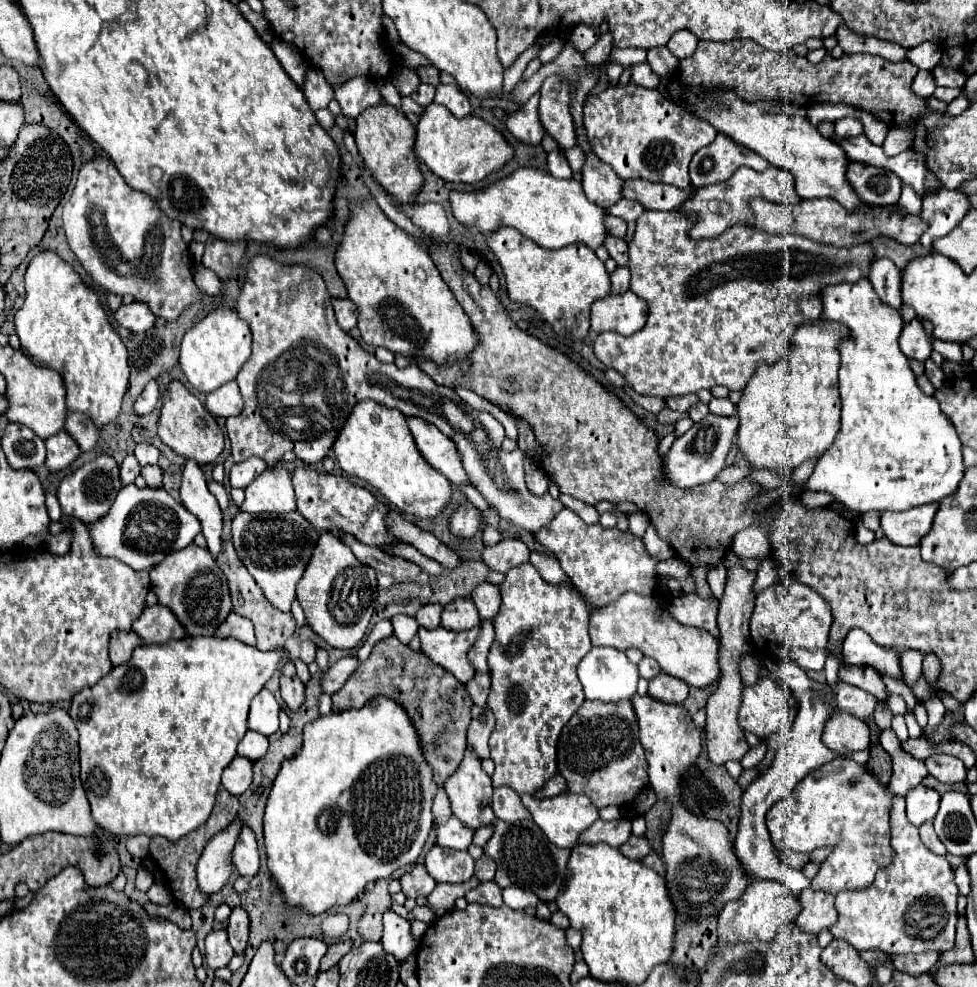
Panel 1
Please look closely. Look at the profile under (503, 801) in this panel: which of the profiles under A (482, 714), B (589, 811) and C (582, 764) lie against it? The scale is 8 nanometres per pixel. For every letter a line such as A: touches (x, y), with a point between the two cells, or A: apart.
A: apart
B: touches (524, 806)
C: apart

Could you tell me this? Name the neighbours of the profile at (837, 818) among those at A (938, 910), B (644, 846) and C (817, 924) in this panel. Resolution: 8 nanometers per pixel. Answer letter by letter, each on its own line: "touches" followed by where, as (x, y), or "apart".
A: touches (880, 868)
B: apart
C: touches (821, 892)

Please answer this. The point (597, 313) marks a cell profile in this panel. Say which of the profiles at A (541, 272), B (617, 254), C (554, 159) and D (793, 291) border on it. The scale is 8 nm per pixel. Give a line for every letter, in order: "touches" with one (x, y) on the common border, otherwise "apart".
A: touches (590, 309)
B: apart
C: apart
D: touches (639, 329)

